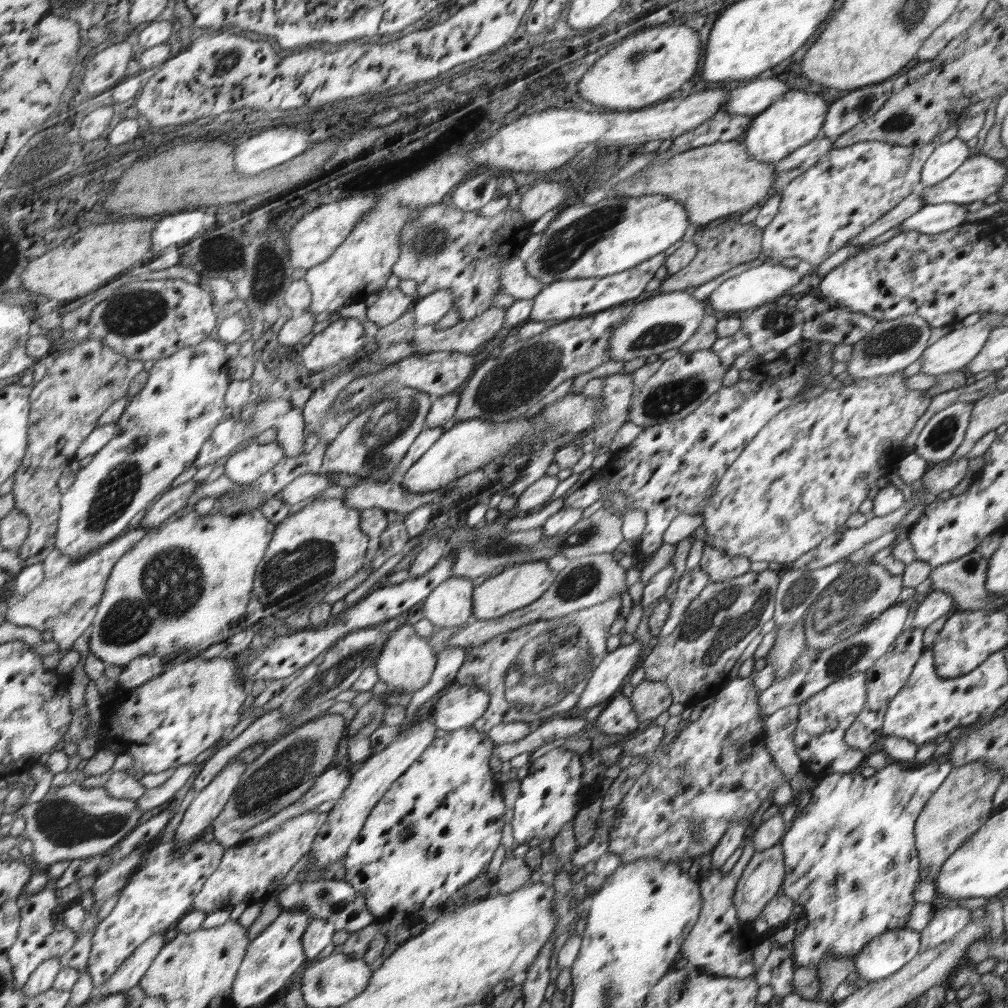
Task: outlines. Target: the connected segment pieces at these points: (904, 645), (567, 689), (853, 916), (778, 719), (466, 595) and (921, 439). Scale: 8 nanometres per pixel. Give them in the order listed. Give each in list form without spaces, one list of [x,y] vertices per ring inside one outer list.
[[[907,628],[901,636],[898,636],[896,642],[890,646],[888,652],[882,655],[876,664],[865,672],[865,676],[868,677],[866,704],[862,712],[860,712],[859,719],[857,722],[854,722],[845,738],[847,744],[853,746],[854,749],[871,751],[876,740],[883,736],[883,722],[889,702],[898,694],[900,688],[904,686],[916,661],[920,658],[924,650],[926,650],[926,647],[922,644],[923,632],[924,629]]]
[[[612,597],[563,617],[528,623],[516,630],[495,636],[466,653],[464,664],[460,667],[455,682],[460,686],[473,685],[490,695],[487,709],[472,727],[478,732],[490,734],[503,723],[548,720],[554,716],[567,714],[567,711],[574,708],[578,697],[583,693],[586,680],[608,653],[607,640],[610,635],[608,630],[620,614],[620,599],[621,597]]]
[[[892,761],[889,766],[877,771],[873,776],[864,777],[858,771],[854,773],[844,773],[826,775],[819,777],[816,782],[816,787],[812,789],[809,804],[804,809],[798,809],[798,813],[793,820],[793,825],[790,830],[786,830],[784,836],[781,838],[782,848],[784,852],[784,864],[786,866],[785,879],[781,892],[788,898],[791,898],[795,904],[800,904],[806,913],[806,924],[804,924],[804,931],[796,935],[792,944],[793,961],[796,967],[818,967],[818,964],[824,962],[824,958],[829,958],[832,955],[834,958],[842,957],[843,959],[854,960],[855,956],[872,940],[884,932],[894,929],[905,928],[908,913],[913,909],[915,900],[912,898],[914,888],[921,881],[920,880],[920,860],[918,859],[918,849],[915,845],[914,827],[915,820],[918,818],[920,811],[930,800],[932,794],[940,788],[942,782],[948,778],[948,774],[953,770],[950,762],[944,764],[929,764],[929,761],[922,766],[917,766],[913,770],[904,770],[900,763]]]
[[[793,704],[773,712],[766,719],[767,746],[773,762],[786,777],[804,770],[802,760],[794,749],[794,732],[798,726],[799,705]]]
[[[448,577],[438,583],[422,604],[422,618],[428,619],[435,628],[460,627],[473,621],[472,580]]]
[[[956,402],[934,414],[918,434],[914,451],[929,465],[950,459],[965,437],[974,403]]]

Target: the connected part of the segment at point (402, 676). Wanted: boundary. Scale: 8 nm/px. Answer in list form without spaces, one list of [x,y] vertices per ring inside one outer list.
[[[402,624],[389,634],[373,665],[376,667],[379,679],[386,682],[390,690],[403,696],[411,696],[430,680],[436,663],[435,652],[425,638],[418,636],[414,625]]]

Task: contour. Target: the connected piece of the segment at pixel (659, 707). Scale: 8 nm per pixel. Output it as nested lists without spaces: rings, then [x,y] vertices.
[[[644,679],[634,688],[629,701],[637,712],[638,721],[654,720],[672,704],[670,687],[664,682],[649,681]]]

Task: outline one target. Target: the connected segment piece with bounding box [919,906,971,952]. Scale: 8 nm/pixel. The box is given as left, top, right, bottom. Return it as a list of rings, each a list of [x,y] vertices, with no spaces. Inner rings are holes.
[[[948,906],[938,910],[932,920],[921,930],[919,952],[953,940],[970,922],[971,911],[964,907]]]

